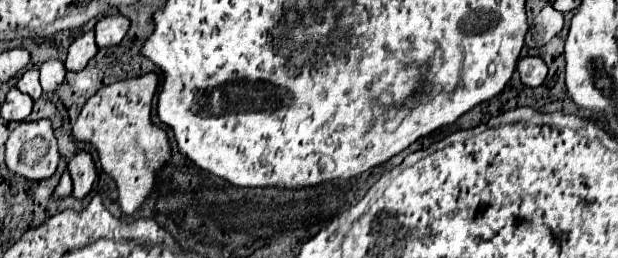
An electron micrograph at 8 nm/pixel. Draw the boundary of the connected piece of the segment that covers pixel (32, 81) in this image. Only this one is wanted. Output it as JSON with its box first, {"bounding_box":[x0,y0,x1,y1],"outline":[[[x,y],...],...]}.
{"bounding_box":[16,69,42,101],"outline":[[[30,69],[30,71],[26,71],[26,73],[20,77],[20,81],[18,81],[16,87],[18,87],[22,93],[30,95],[34,101],[40,99],[40,95],[42,95],[42,87],[40,87],[40,79],[38,79],[38,69]]]}

